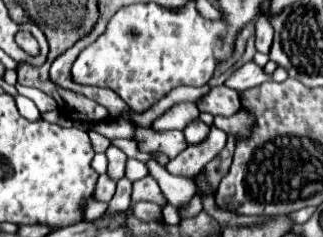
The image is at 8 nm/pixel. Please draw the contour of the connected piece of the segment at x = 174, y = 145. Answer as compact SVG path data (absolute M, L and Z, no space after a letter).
M135 125L135 141L139 145L139 151L157 151L157 153L163 153L167 155L169 159L177 157L185 147L185 137L181 131L157 131L153 127L137 127Z

